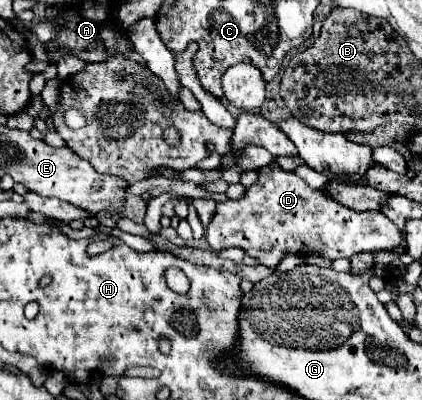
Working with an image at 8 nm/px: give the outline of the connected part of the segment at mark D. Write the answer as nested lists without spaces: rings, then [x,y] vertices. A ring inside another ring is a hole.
[[[277,163],[259,171],[259,181],[247,189],[245,197],[217,203],[205,239],[213,251],[241,247],[247,255],[271,269],[277,267],[285,253],[317,253],[335,261],[339,257],[353,257],[361,251],[395,251],[405,245],[399,227],[381,211],[357,213],[343,207],[333,199],[327,199],[319,189],[311,189],[293,171],[281,169]]]

